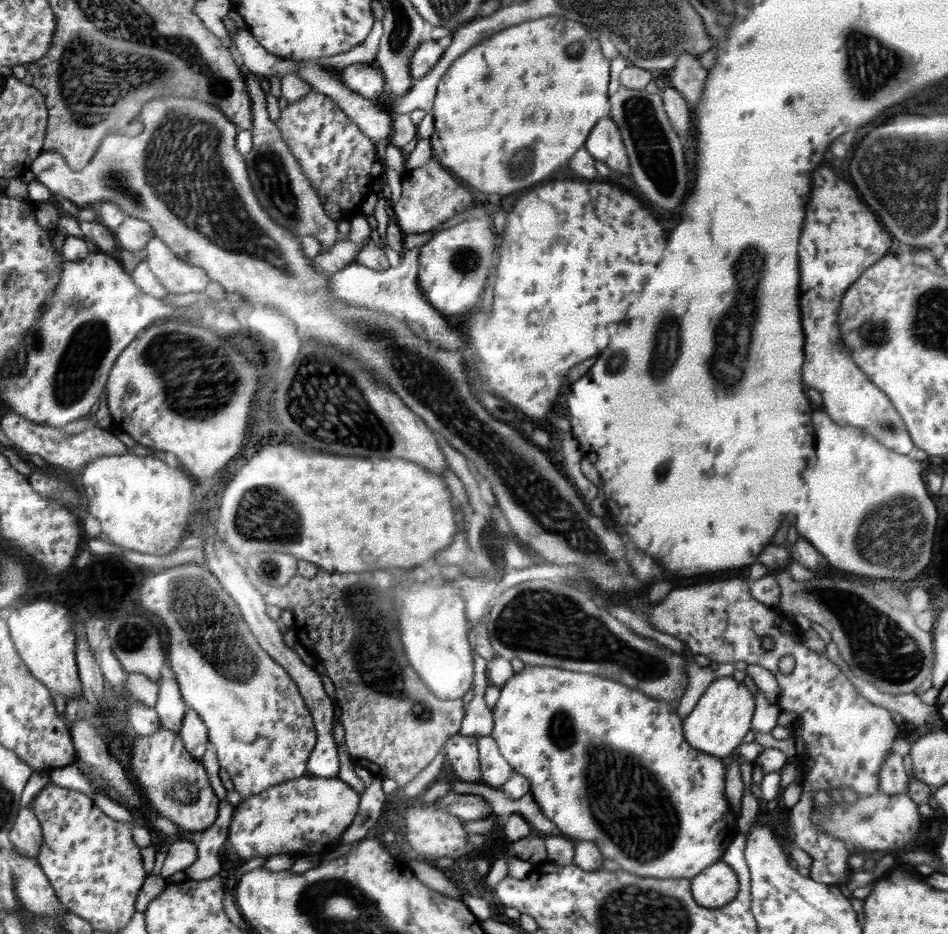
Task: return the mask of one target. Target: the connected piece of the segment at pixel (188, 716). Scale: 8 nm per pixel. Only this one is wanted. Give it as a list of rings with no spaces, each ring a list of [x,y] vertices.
[[[187,707],[179,735],[185,749],[200,763],[202,763],[202,757],[208,748],[207,731],[207,726],[200,715],[192,708]]]

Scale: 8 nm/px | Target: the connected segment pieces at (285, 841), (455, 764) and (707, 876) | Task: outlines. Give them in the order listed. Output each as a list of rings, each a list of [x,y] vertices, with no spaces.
[[[300,776],[263,790],[262,793],[244,799],[238,806],[235,806],[229,826],[228,842],[232,844],[234,852],[244,862],[250,858],[258,858],[258,856],[266,856],[270,859],[275,854],[288,852],[299,856],[325,852],[338,845],[342,833],[352,824],[356,816],[359,803],[360,795],[337,777]]]
[[[459,731],[444,744],[449,767],[454,771],[458,781],[480,783],[479,750],[477,737],[462,736]]]
[[[721,857],[691,879],[690,889],[700,907],[718,909],[734,900],[739,887],[736,872]]]

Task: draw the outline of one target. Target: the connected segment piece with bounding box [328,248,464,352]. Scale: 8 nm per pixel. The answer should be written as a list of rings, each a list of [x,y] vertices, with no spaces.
[[[419,248],[406,249],[398,267],[388,267],[379,271],[362,266],[356,262],[345,266],[340,272],[329,276],[328,296],[350,306],[366,306],[372,310],[382,310],[398,322],[413,326],[427,341],[435,342],[436,347],[446,351],[458,352],[464,348],[464,342],[450,332],[444,316],[432,308],[425,296],[418,290]]]

